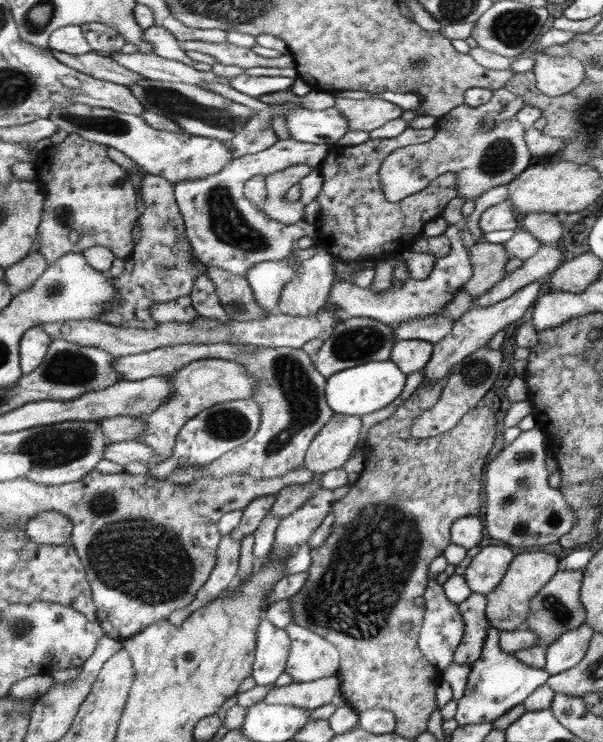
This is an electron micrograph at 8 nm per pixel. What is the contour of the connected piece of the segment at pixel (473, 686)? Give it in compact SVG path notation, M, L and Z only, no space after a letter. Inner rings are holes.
M489 626L480 659L470 667L464 695L457 700L457 711L453 719L459 726L494 723L494 720L500 719L514 705L523 704L526 697L548 680L549 674L544 669L531 668L513 655L502 652L499 648L498 631Z

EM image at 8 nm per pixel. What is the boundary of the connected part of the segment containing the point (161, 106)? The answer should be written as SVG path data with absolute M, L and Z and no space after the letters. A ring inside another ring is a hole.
M142 78L136 79L127 87L130 88L130 92L136 96L136 100L145 110L172 120L172 123L175 123L183 133L222 142L231 141L236 134L242 131L251 116L260 112L260 110L249 108L244 104L237 104L220 94L210 92L204 86L184 82Z

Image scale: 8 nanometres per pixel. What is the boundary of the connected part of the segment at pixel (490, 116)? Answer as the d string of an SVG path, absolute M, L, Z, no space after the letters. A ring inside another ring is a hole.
M506 88L493 91L492 98L477 108L462 104L437 120L435 136L426 143L398 148L383 160L379 176L383 185L382 192L386 200L398 202L408 195L422 191L442 174L453 173L456 176L457 192L465 201L474 201L480 194L488 193L492 188L502 187L513 182L535 159L525 142L525 128L516 120L517 113L525 106L522 98Z

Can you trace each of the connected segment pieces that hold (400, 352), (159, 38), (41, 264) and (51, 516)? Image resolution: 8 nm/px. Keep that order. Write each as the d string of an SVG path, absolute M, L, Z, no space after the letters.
M397 340L390 351L390 360L406 374L426 366L431 358L433 344L425 340Z
M152 25L150 28L144 29L142 36L144 36L142 40L152 44L152 53L162 58L183 62L188 66L192 66L192 68L196 68L196 70L202 70L202 72L212 70L212 66L209 64L190 59L177 38L164 26Z
M30 252L24 259L16 264L4 268L4 280L16 295L26 290L42 276L48 266L44 256L40 252Z
M42 511L24 520L23 531L38 544L60 545L71 538L73 524L60 512Z

